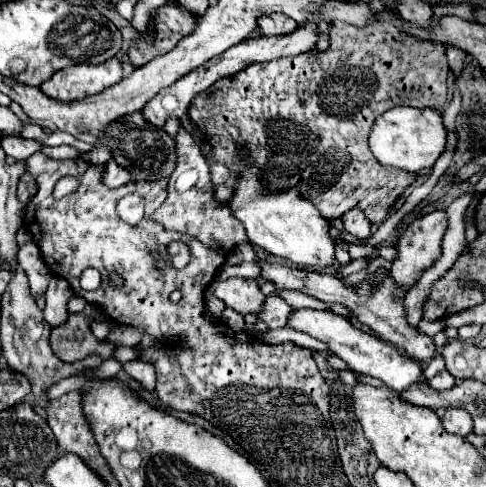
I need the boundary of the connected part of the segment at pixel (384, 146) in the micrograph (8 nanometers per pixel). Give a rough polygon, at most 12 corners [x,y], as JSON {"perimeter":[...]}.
{"perimeter":[[438,109],[380,115],[370,149],[386,167],[432,169],[448,129]]}

